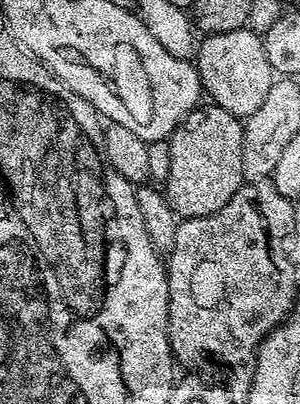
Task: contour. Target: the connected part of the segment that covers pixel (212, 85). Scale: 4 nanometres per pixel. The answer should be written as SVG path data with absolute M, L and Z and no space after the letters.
M243 29L205 36L198 44L196 66L203 92L209 102L228 113L245 117L256 113L268 89L276 78L270 69L268 53L262 44L263 36L257 31Z

